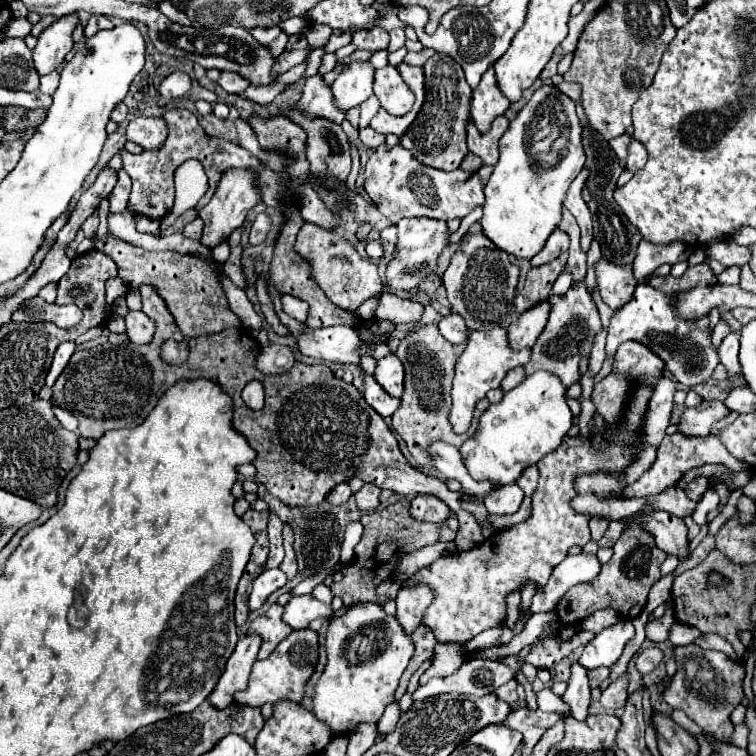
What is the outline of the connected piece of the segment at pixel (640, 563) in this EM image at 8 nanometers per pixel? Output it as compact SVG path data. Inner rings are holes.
M630 521L626 523L626 529L622 531L622 537L614 545L614 555L612 559L602 565L602 571L594 581L582 583L572 587L564 599L558 605L558 617L562 623L576 623L590 613L604 609L604 607L614 607L622 619L634 619L640 615L640 611L646 605L648 591L650 587L660 579L660 565L668 555L656 547L654 537L642 527L640 521Z

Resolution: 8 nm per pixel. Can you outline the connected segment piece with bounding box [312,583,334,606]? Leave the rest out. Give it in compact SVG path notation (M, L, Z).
M324 583L317 585L314 588L312 594L314 595L314 597L325 603L327 606L331 606L331 602L334 596L332 595L330 588Z

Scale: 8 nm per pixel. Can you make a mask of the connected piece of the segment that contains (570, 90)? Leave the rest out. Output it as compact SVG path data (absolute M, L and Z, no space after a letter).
M562 81L562 83L558 83L558 89L564 95L570 95L574 101L578 101L580 95L582 95L582 85L578 85L578 83L566 83L566 81Z

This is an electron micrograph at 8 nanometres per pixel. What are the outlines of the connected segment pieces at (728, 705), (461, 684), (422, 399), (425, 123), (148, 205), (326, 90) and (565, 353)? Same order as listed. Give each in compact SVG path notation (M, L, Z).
M698 645L678 647L676 663L678 663L678 671L664 691L664 701L672 709L684 711L706 733L710 733L712 739L730 745L730 737L734 733L734 723L730 721L730 713L744 699L742 683L744 683L746 667L738 661L732 661L720 651L706 651Z
M470 661L450 677L430 679L430 683L420 685L412 693L412 699L418 701L442 693L462 693L462 695L482 697L494 693L498 687L502 687L514 677L516 673L506 665L492 663L492 661Z
M416 325L402 341L396 351L396 357L404 363L406 369L406 383L404 383L404 395L398 413L392 415L392 429L400 433L400 437L406 441L408 451L422 467L434 467L434 459L430 455L430 445L436 441L444 441L448 445L454 445L460 449L460 445L474 435L480 415L488 409L488 401L482 401L476 405L474 421L468 433L458 435L454 433L450 425L450 409L452 409L452 379L454 379L454 365L458 361L458 355L462 355L464 345L452 345L448 343L436 325Z
M436 53L424 65L426 71L426 107L422 107L422 115L418 115L418 123L400 137L402 145L414 151L416 159L430 167L438 167L442 171L454 171L460 167L464 157L468 155L466 147L466 119L468 119L468 105L472 99L472 89L464 79L462 67L450 59L448 55Z
M168 109L162 119L168 125L168 137L166 141L152 151L142 151L140 155L132 155L126 149L118 149L118 155L122 157L122 167L126 169L126 173L130 173L132 177L132 193L130 193L130 201L128 201L128 211L136 213L136 215L146 215L150 219L162 219L170 213L172 203L174 203L174 183L172 183L172 175L176 171L176 167L186 161L186 159L198 159L208 175L208 191L206 195L198 201L198 205L194 207L196 213L212 199L214 189L220 181L222 171L230 169L230 167L252 167L258 171L260 175L260 187L264 191L264 199L268 199L268 179L270 179L270 167L268 163L262 167L262 163L258 161L258 157L250 155L250 151L246 151L240 145L222 141L222 139L214 139L208 137L204 133L204 129L200 127L196 115L188 109Z
M320 73L306 79L302 99L296 103L296 107L310 117L326 117L334 123L342 123L346 117L346 111L334 103L332 87L324 81L324 75Z
M584 281L574 283L566 291L566 295L550 295L548 303L552 307L548 325L544 327L542 335L538 337L538 341L532 349L530 363L524 369L528 375L536 373L538 369L554 371L556 375L560 375L562 383L566 383L566 387L568 387L580 379L578 363L580 363L580 359L590 359L594 337L602 331L602 321L600 321L600 313L598 313L596 301L594 301L594 293L590 293L586 289Z

